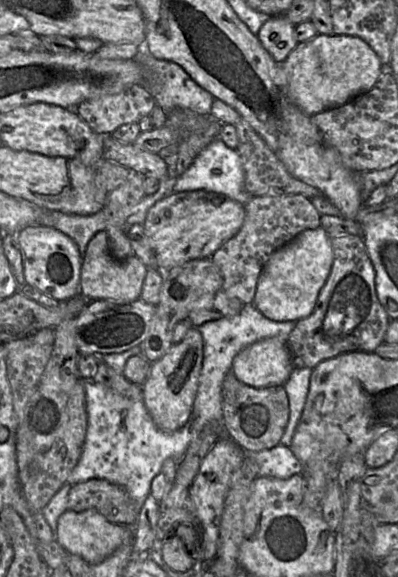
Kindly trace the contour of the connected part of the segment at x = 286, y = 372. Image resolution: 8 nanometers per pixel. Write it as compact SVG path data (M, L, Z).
M275 337L245 347L232 362L236 378L255 388L284 386L293 368L286 343Z

